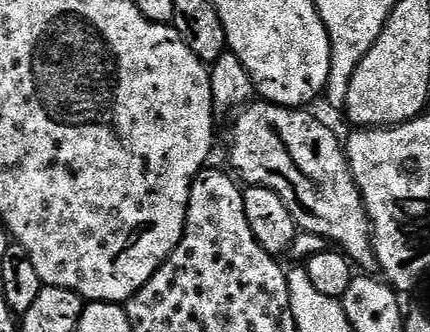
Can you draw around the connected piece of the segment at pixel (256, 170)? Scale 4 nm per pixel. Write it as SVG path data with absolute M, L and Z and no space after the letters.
M262 100L243 107L234 115L230 169L247 186L264 186L277 192L277 196L285 200L299 230L308 230L327 239L358 269L359 266L363 269L360 271L374 271L377 261L371 217L351 175L344 143L321 119L307 113L311 112L274 106Z

